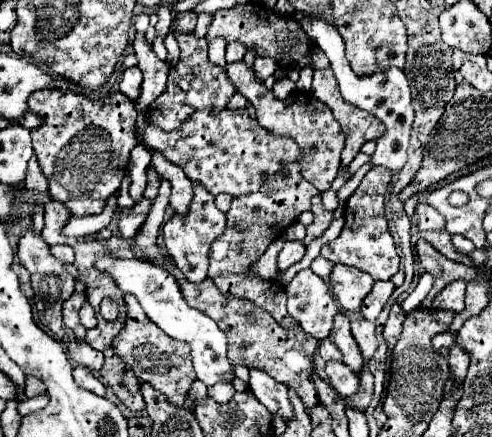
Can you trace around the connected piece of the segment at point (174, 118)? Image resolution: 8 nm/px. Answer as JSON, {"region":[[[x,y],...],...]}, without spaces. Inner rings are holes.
{"region":[[[176,31],[176,41],[182,49],[182,55],[180,55],[178,63],[174,67],[170,67],[168,87],[166,87],[164,95],[160,95],[148,109],[152,123],[156,123],[162,131],[174,131],[176,127],[180,127],[180,123],[184,119],[188,119],[188,115],[192,115],[192,111],[198,111],[198,109],[204,109],[210,105],[226,107],[230,97],[236,91],[232,81],[228,79],[226,71],[208,59],[206,39],[198,39],[194,33]]]}

